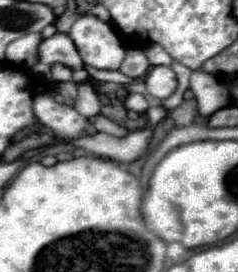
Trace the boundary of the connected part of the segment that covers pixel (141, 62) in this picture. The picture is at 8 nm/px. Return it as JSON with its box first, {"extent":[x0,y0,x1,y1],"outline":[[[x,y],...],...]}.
{"extent":[120,48,150,78],"outline":[[[132,48],[132,50],[128,50],[120,72],[126,74],[126,76],[134,76],[136,78],[136,76],[142,76],[148,70],[148,66],[150,66],[150,62],[148,62],[146,54],[142,50],[138,50],[138,48]]]}

